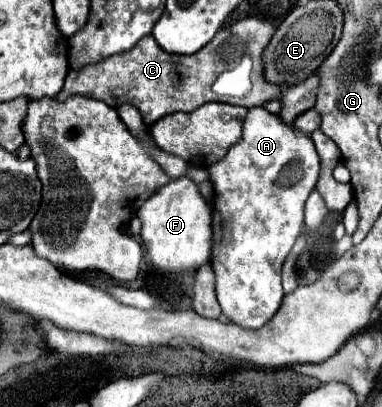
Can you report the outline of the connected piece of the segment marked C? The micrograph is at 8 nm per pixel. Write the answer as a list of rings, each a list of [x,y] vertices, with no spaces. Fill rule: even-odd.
[[[245,17],[239,19],[237,23],[221,29],[201,53],[195,53],[193,57],[173,57],[171,53],[165,53],[159,49],[157,41],[149,35],[141,39],[133,49],[125,53],[117,53],[115,57],[105,57],[105,61],[87,65],[83,69],[73,69],[69,71],[65,85],[61,93],[55,97],[59,101],[69,99],[71,95],[83,95],[83,97],[95,97],[99,101],[105,101],[111,107],[119,107],[123,103],[135,105],[141,115],[145,125],[153,125],[161,117],[177,111],[195,111],[197,107],[209,103],[209,101],[221,101],[221,103],[231,103],[231,105],[241,105],[241,107],[257,107],[263,105],[265,101],[271,101],[281,95],[283,87],[273,85],[265,79],[263,75],[263,51],[269,45],[273,33],[277,27],[261,17]],[[243,57],[251,57],[255,63],[255,81],[249,93],[241,99],[237,97],[225,97],[217,95],[211,91],[211,85],[215,79],[225,71],[233,69]],[[177,79],[177,83],[175,83]]]

